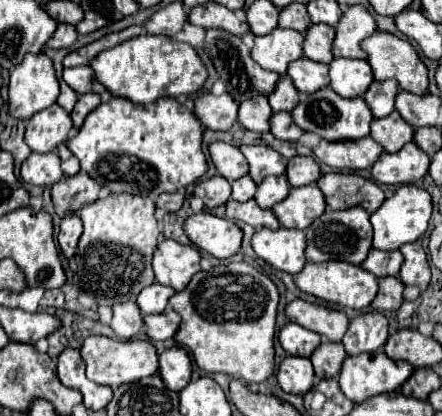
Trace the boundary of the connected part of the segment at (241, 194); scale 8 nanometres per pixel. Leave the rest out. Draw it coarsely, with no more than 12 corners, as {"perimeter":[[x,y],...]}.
{"perimeter":[[251,176],[235,180],[231,198],[245,202],[257,192]]}

